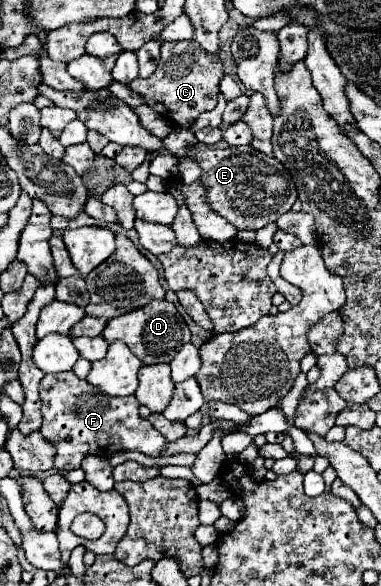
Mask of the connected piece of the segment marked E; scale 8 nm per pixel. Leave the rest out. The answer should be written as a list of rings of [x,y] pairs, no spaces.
[[[196,142],[188,146],[186,158],[196,160],[202,168],[198,182],[206,188],[206,202],[210,208],[226,218],[236,230],[260,230],[266,224],[276,222],[296,202],[296,186],[286,168],[276,158],[264,156],[250,144],[222,150]]]

